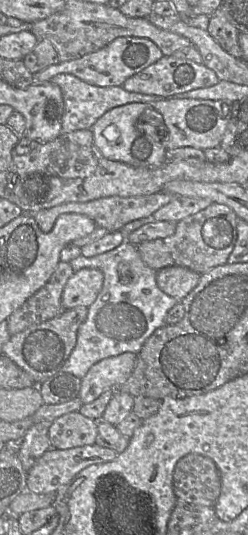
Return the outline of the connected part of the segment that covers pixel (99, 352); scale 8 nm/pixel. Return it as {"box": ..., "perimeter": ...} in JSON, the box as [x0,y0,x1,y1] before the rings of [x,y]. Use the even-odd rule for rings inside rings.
{"box":[61,240,180,379],"perimeter":[[[125,240],[115,249],[94,257],[85,257],[81,254],[69,263],[74,273],[84,268],[94,268],[101,270],[104,275],[102,290],[93,304],[88,307],[87,319],[78,329],[77,343],[68,360],[61,368],[61,371],[71,373],[80,379],[87,374],[94,364],[105,358],[125,352],[138,354],[146,340],[155,330],[165,325],[165,318],[168,311],[180,302],[174,297],[164,293],[158,287],[157,271],[145,264],[140,256],[138,247],[129,241]]]}

